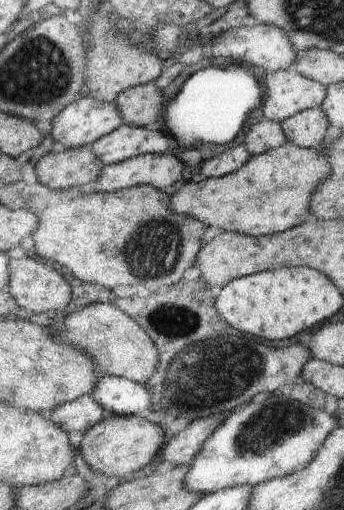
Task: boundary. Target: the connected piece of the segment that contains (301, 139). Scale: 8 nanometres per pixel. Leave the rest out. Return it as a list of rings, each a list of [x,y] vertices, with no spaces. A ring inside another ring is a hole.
[[[314,108],[295,113],[279,124],[286,141],[296,147],[317,149],[328,121],[320,108]]]

